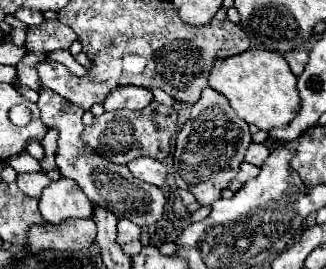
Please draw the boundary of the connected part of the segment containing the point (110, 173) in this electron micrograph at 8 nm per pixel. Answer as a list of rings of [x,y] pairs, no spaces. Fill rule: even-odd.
[[[42,86],[40,88],[40,100],[38,100],[38,108],[40,108],[40,118],[48,128],[54,128],[58,132],[58,150],[56,150],[56,164],[58,170],[64,178],[74,180],[82,192],[94,202],[100,204],[104,208],[110,208],[116,216],[124,216],[128,220],[132,220],[138,226],[148,226],[156,220],[160,220],[162,216],[162,208],[164,208],[164,194],[160,188],[148,184],[148,182],[140,182],[138,178],[132,178],[130,170],[126,166],[108,162],[106,158],[102,158],[100,154],[96,154],[90,146],[86,146],[80,140],[82,134],[82,114],[86,112],[84,108],[68,102],[66,98],[60,98],[60,94],[52,92],[50,88]]]

